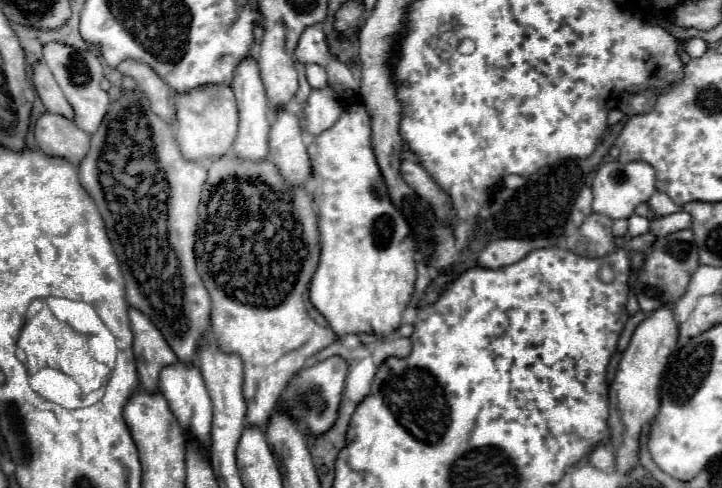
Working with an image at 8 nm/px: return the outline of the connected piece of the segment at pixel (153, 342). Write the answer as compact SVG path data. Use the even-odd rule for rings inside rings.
M129 308L129 320L133 330L133 354L137 362L137 374L143 390L155 392L159 388L161 368L177 362L177 356L165 342L159 328L137 308Z

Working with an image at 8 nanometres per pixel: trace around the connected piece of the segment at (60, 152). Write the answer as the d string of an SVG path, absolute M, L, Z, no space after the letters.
M45 112L37 118L33 132L35 142L45 154L67 158L75 166L79 166L81 158L89 152L89 134L77 130L65 116Z

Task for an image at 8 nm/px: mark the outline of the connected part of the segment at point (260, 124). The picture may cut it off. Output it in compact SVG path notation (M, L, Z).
M247 56L237 64L231 88L235 92L237 106L239 106L239 134L235 138L233 150L239 158L261 160L261 158L267 156L267 142L269 142L271 122L269 122L269 102L267 102L265 86L263 86L261 76L259 76L259 66L257 66L255 56Z

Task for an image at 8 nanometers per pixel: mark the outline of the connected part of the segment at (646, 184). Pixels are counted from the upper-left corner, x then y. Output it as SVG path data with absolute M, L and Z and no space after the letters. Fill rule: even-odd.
M605 162L599 166L593 178L593 212L603 214L611 220L629 220L635 208L649 200L655 192L655 170L645 162Z

